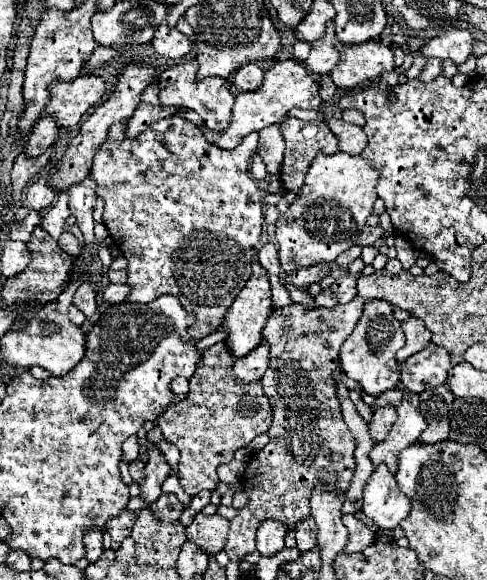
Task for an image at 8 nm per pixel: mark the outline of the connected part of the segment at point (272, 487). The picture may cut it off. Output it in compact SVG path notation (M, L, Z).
M359 296L335 308L305 310L299 304L289 304L273 310L269 316L263 328L263 340L271 346L271 358L261 380L273 406L273 426L267 432L269 444L257 452L243 474L241 484L249 504L237 510L237 516L231 520L225 544L231 560L243 560L255 552L255 532L261 520L273 518L293 530L299 518L307 518L315 484L327 482L339 492L349 488L355 470L355 440L343 422L335 394L337 382L331 378L331 372L337 368L339 348L353 332L363 304L365 300L359 300Z

